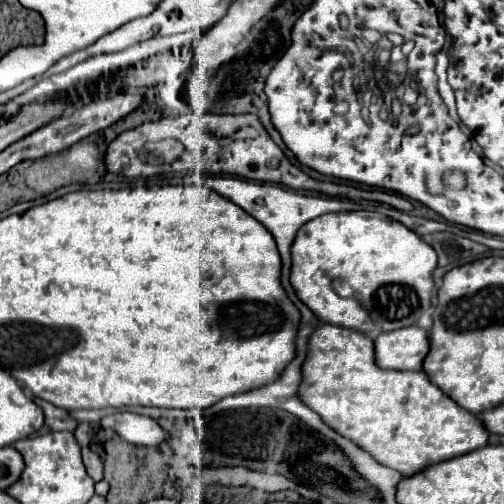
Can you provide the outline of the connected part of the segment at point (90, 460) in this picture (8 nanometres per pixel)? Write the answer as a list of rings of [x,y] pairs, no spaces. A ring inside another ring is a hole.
[[[83,447],[82,448],[82,459],[83,463],[86,467],[87,473],[95,483],[99,482],[103,479],[103,464],[101,459],[95,454],[90,447]]]

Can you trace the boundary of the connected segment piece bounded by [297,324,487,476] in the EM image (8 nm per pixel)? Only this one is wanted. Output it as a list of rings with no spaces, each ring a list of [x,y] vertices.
[[[319,324],[309,338],[307,358],[301,366],[303,380],[297,388],[299,398],[313,412],[321,416],[321,420],[333,428],[343,438],[355,442],[361,450],[371,454],[379,464],[403,472],[403,476],[411,476],[417,470],[423,470],[441,460],[471,452],[487,444],[487,432],[479,424],[479,420],[451,402],[435,384],[429,382],[425,372],[397,372],[397,370],[381,370],[375,364],[373,340],[341,326]]]

